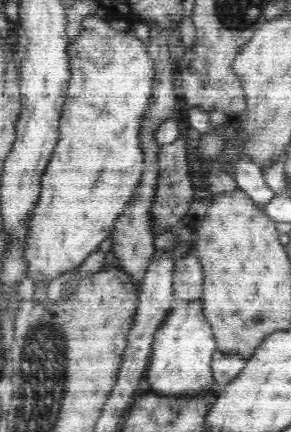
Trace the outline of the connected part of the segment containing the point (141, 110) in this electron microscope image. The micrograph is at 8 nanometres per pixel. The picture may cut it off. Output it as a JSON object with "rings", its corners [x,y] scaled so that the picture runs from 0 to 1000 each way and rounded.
{"rings":[[[313,37],[278,49],[265,88],[241,97],[234,120],[241,132],[241,197],[230,201],[227,236],[216,245],[216,266],[203,287],[203,319],[192,324],[189,347],[179,350],[175,366],[165,368],[165,380],[151,389],[148,405],[137,407],[134,468],[117,472],[96,507],[89,509],[89,535],[82,537],[82,558],[76,560],[76,588],[86,604],[93,641],[127,644],[127,648],[175,648],[196,644],[216,630],[251,625],[258,616],[271,616],[292,606],[309,588],[320,588],[347,569],[347,560],[375,549],[392,532],[395,512],[423,481],[436,477],[436,468],[450,463],[457,444],[478,431],[485,403],[491,403],[491,345],[485,345],[485,308],[478,296],[491,280],[495,266],[519,241],[519,208],[526,208],[526,185],[533,185],[533,150],[526,137],[509,125],[509,109],[478,93],[457,65],[409,72],[388,67],[375,51],[354,49],[330,37]]]}

